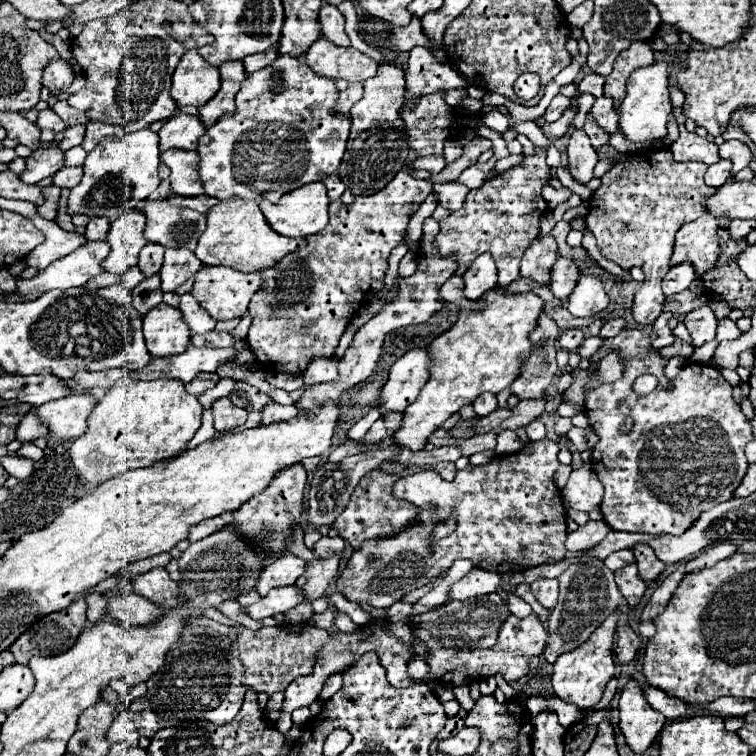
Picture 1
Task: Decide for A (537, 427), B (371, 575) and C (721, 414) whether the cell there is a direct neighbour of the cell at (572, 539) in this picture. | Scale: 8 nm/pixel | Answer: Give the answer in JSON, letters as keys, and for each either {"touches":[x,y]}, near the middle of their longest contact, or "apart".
{"A":"apart","B":{"touches":[564,545]},"C":{"touches":[606,523]}}

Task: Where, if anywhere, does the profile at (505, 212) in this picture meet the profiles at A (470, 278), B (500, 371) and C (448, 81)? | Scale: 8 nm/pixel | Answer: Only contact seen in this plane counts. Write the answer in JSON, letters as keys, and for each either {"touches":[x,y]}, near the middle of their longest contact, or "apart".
{"A":{"touches":[493,261]},"B":{"touches":[501,288]},"C":"apart"}

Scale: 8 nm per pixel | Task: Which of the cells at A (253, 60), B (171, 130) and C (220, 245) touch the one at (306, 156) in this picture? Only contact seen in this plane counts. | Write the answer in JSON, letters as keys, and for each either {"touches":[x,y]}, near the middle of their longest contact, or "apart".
{"A":{"touches":[264,67]},"B":{"touches":[199,138]},"C":{"touches":[238,200]}}

